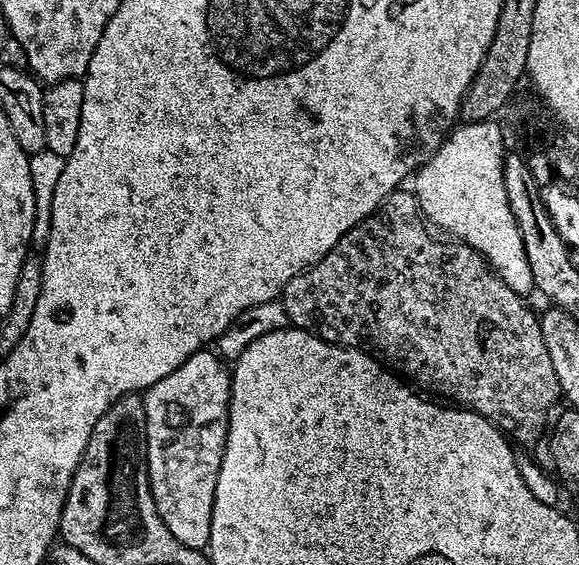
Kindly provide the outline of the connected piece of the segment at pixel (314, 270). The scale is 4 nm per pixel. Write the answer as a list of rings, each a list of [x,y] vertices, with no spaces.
[[[407,189],[393,192],[374,213],[362,219],[353,229],[349,229],[349,233],[345,233],[341,237],[341,241],[337,241],[337,245],[333,245],[333,249],[329,249],[329,253],[325,253],[325,257],[321,257],[321,261],[317,261],[309,270],[302,271],[300,275],[293,277],[293,281],[289,281],[289,285],[285,285],[281,302],[287,314],[288,324],[300,327],[302,331],[309,331],[327,343],[336,343],[338,347],[364,351],[376,363],[396,376],[402,377],[408,384],[418,388],[420,392],[432,391],[433,394],[440,395],[440,397],[435,396],[440,400],[450,401],[469,411],[487,409],[483,407],[501,407],[501,410],[497,409],[491,413],[494,420],[499,421],[499,418],[504,415],[507,420],[513,421],[521,427],[526,426],[533,431],[539,430],[547,417],[547,410],[561,399],[557,373],[553,373],[553,361],[549,361],[549,349],[545,349],[545,341],[541,337],[539,315],[531,312],[523,304],[524,296],[522,294],[509,289],[499,279],[499,276],[492,271],[491,264],[479,252],[458,241],[442,243],[441,240],[434,239],[430,233],[432,234],[419,210],[419,203],[415,200],[414,194]]]

